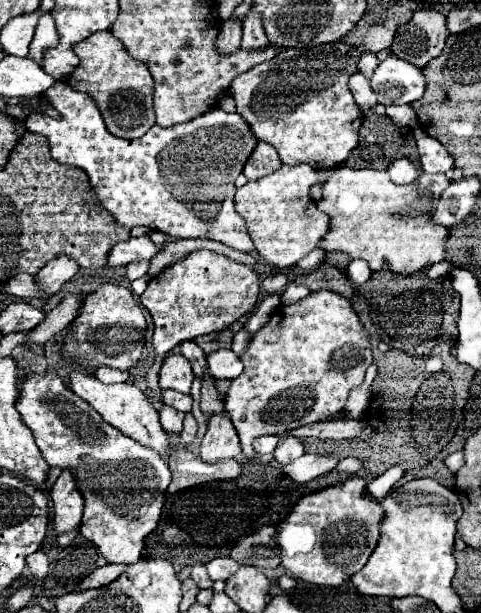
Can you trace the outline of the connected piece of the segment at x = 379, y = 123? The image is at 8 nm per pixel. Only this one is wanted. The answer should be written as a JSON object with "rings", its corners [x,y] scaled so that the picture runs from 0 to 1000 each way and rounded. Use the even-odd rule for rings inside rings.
{"rings":[[[798,189],[794,192],[761,192],[748,206],[744,215],[744,241],[732,245],[732,251],[723,254],[723,261],[715,264],[723,274],[778,274],[778,277],[802,277],[807,268],[815,268],[815,261],[827,261],[836,254],[844,254],[848,261],[857,261],[865,268],[865,274],[873,274],[873,254],[865,245],[865,228],[857,222],[852,209],[836,209],[836,206],[819,206],[819,199]]]}

